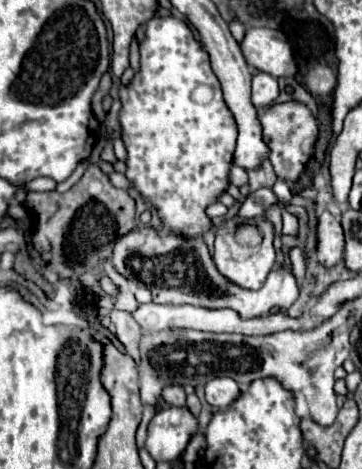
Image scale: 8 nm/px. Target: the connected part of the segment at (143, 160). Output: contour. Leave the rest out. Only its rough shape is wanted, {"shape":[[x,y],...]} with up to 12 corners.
{"shape":[[147,22],[121,86],[125,176],[201,236],[237,124],[209,54]]}

